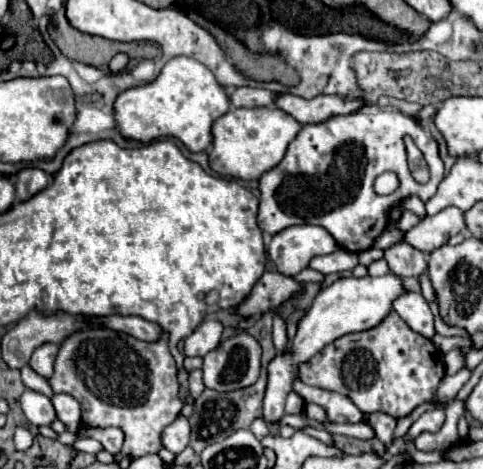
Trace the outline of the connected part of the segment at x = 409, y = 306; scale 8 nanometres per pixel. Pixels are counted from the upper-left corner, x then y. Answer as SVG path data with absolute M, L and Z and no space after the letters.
M407 292L393 302L393 308L409 324L411 330L423 334L425 338L435 336L435 316L421 294Z

